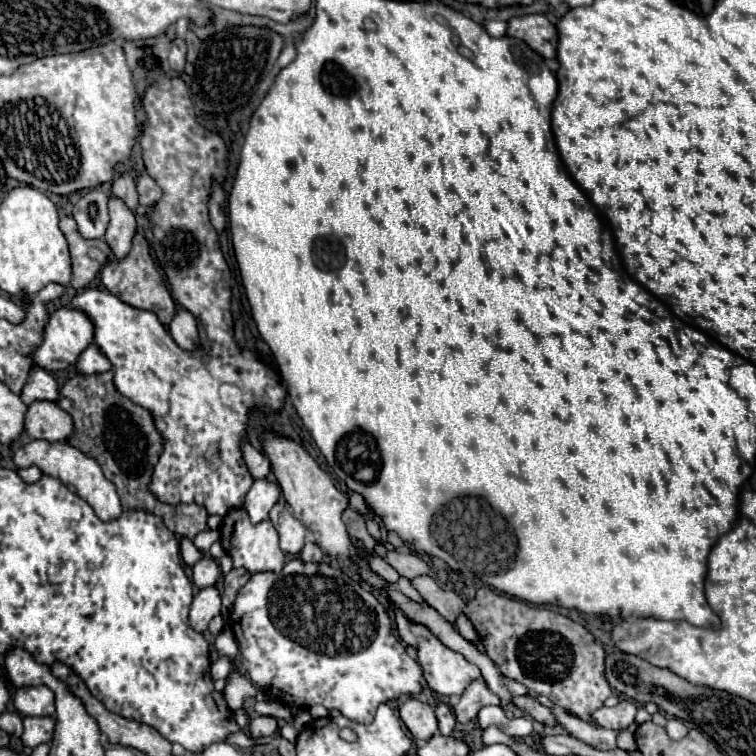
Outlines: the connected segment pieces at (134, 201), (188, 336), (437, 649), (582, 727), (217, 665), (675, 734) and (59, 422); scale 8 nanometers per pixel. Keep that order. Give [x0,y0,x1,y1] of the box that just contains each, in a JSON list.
[[112,172,138,210],[170,310,200,350],[396,610,480,696],[558,712,618,750],[212,656,232,680],[666,718,688,740],[24,400,72,442]]

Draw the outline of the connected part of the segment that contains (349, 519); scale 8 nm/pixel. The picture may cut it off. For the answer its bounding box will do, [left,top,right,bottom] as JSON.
[342,508,376,552]

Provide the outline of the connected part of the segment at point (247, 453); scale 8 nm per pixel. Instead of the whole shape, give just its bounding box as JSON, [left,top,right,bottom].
[242,440,270,478]

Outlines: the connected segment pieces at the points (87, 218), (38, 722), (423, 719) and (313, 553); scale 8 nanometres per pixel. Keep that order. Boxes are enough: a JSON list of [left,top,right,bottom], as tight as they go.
[[72,188,108,238],[22,716,54,748],[398,698,438,740],[300,540,324,562]]

